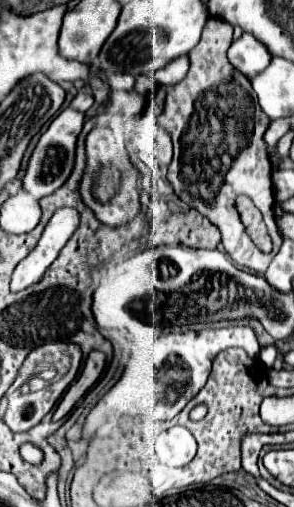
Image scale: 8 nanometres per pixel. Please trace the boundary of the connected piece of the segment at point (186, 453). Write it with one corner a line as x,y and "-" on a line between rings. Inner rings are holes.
169,428
159,436
159,454
169,466
185,466
197,452
197,442
187,428

